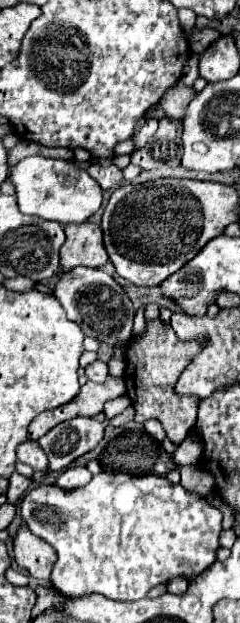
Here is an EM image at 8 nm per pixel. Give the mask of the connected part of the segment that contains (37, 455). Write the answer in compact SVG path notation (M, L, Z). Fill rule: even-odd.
M27 440L27 442L23 442L21 446L17 446L17 458L19 458L23 464L29 464L35 472L47 468L45 452L43 452L41 446L37 446L37 442L33 442L33 440Z

